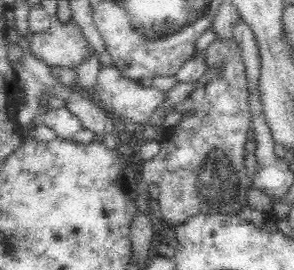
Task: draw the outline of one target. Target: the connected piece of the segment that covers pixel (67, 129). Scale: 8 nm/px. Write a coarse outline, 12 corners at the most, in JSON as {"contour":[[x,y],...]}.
{"contour":[[66,109],[43,111],[36,119],[64,141],[84,145],[95,134]]}

